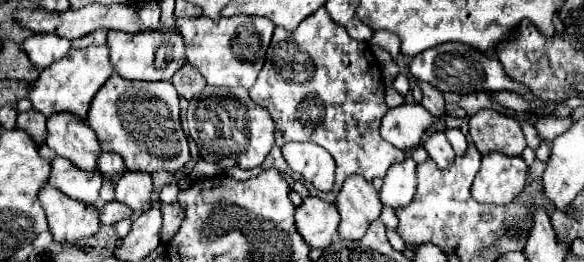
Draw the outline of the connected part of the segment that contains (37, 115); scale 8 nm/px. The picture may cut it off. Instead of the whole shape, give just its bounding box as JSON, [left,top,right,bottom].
[17,110,47,146]

